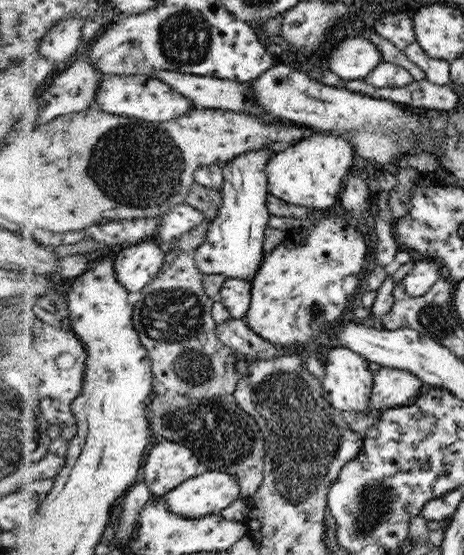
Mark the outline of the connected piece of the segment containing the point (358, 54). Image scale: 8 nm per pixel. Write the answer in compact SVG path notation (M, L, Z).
M344 37L329 54L328 69L345 81L367 78L384 61L379 48L365 37Z

